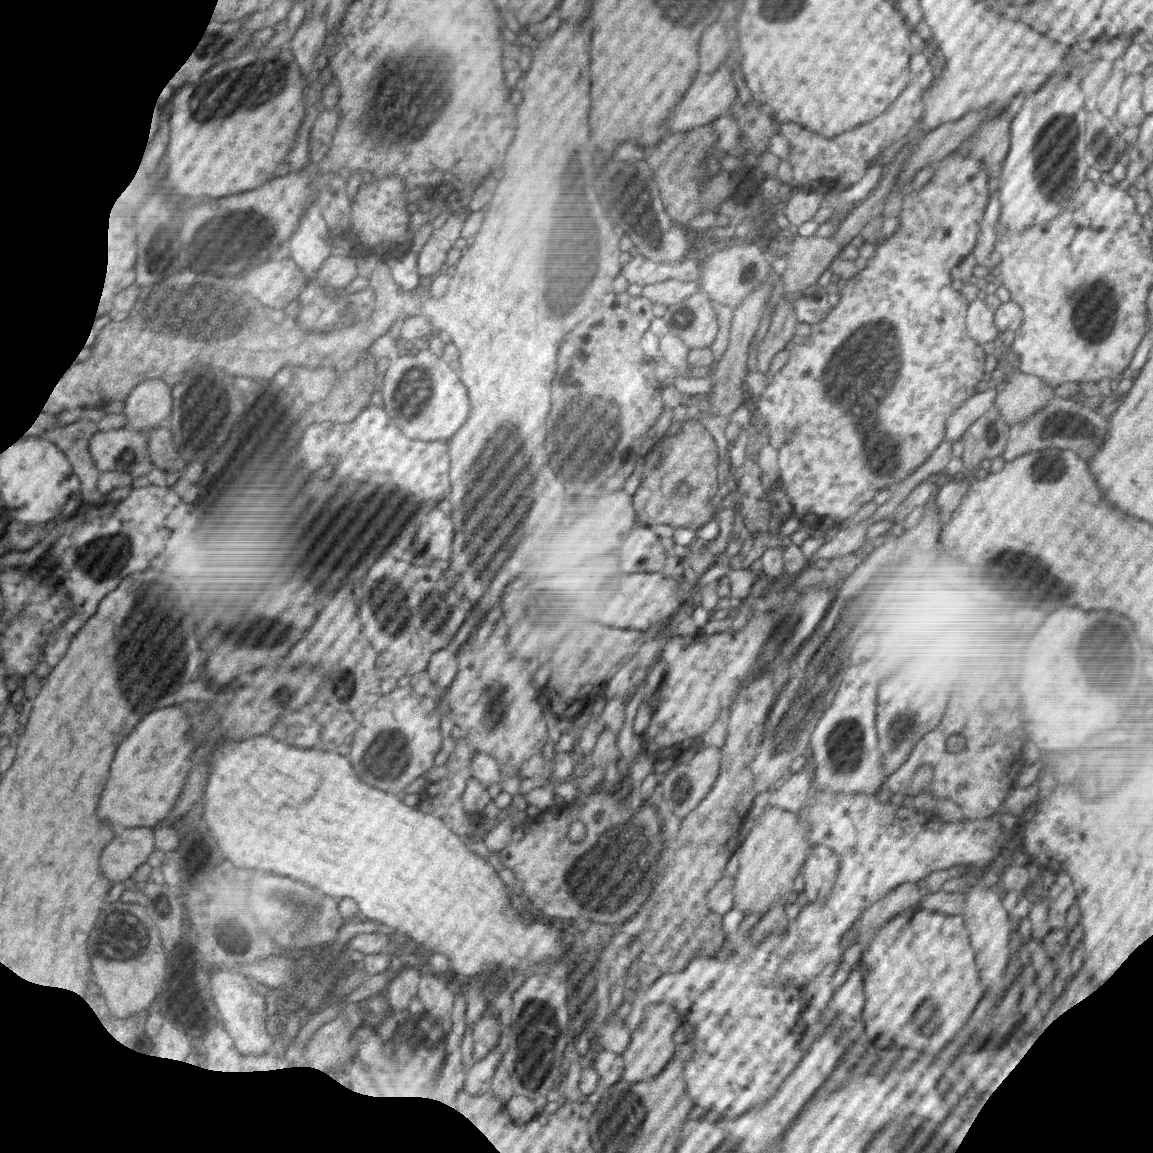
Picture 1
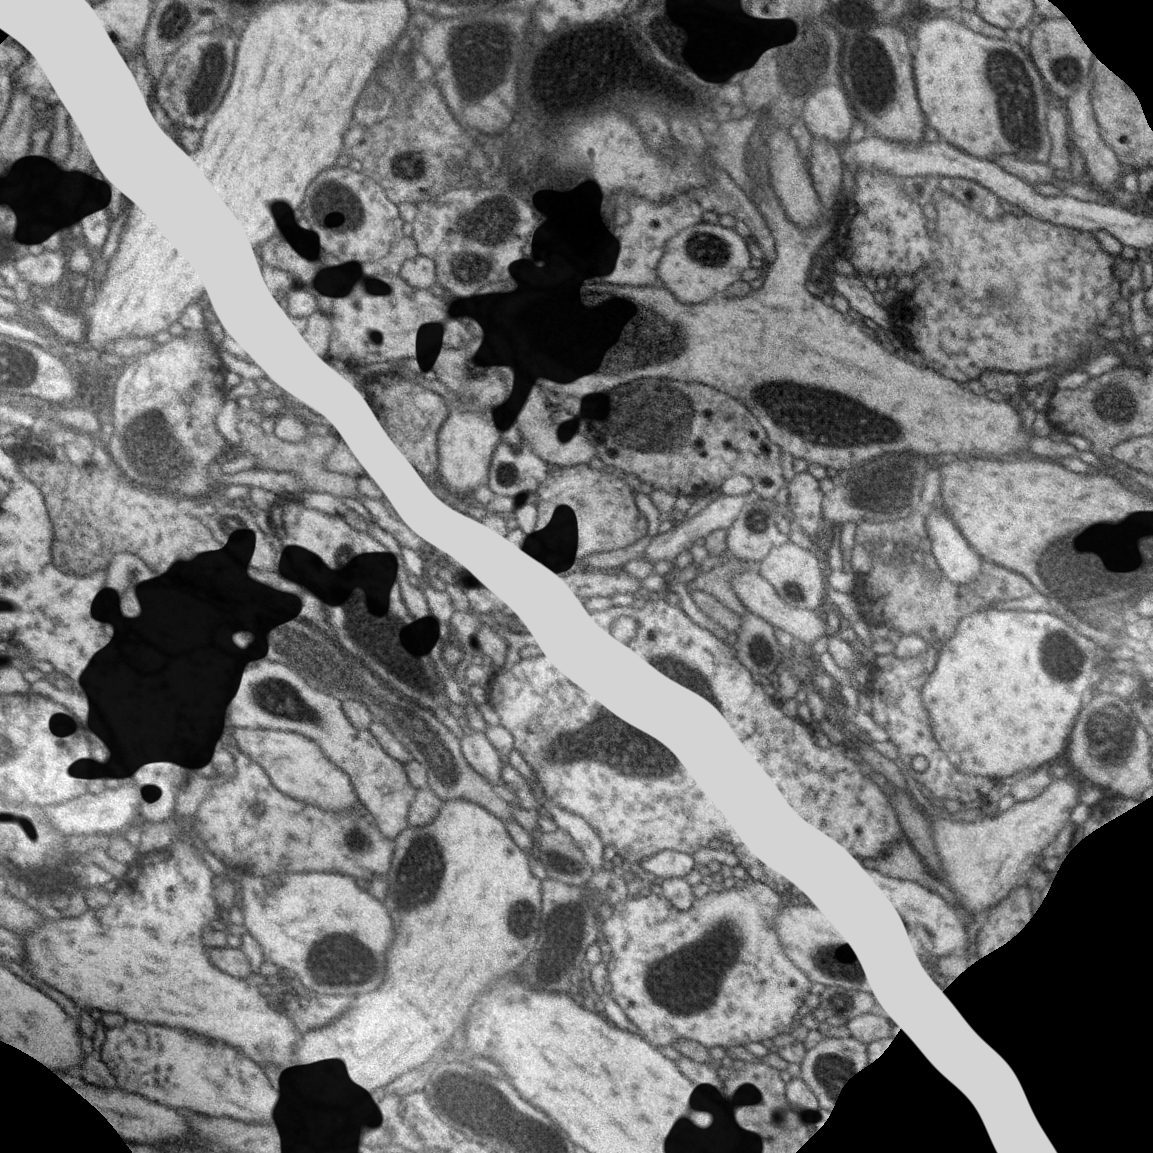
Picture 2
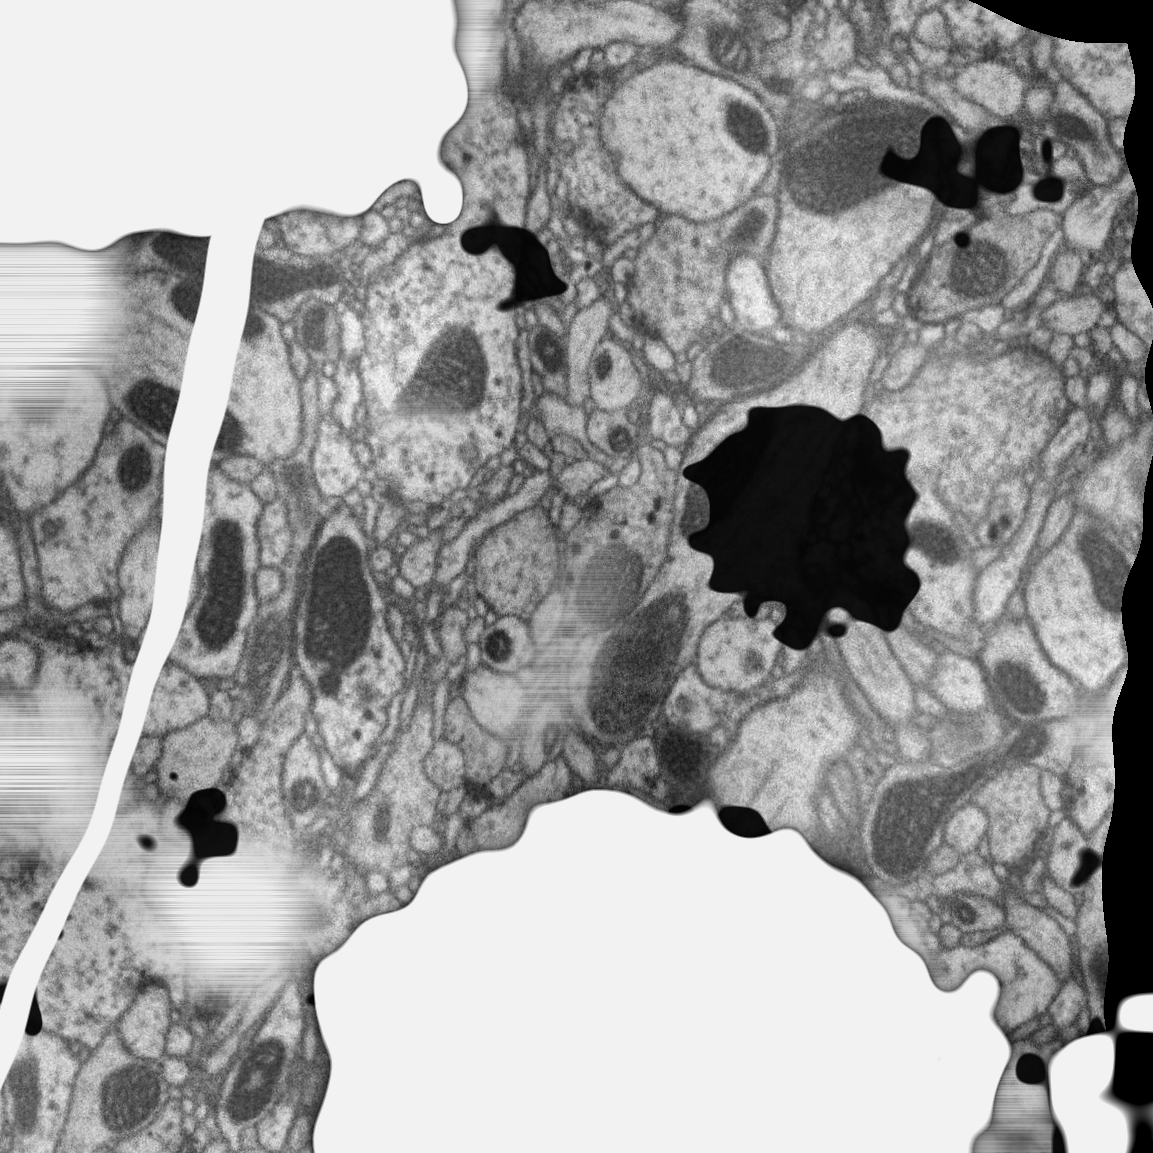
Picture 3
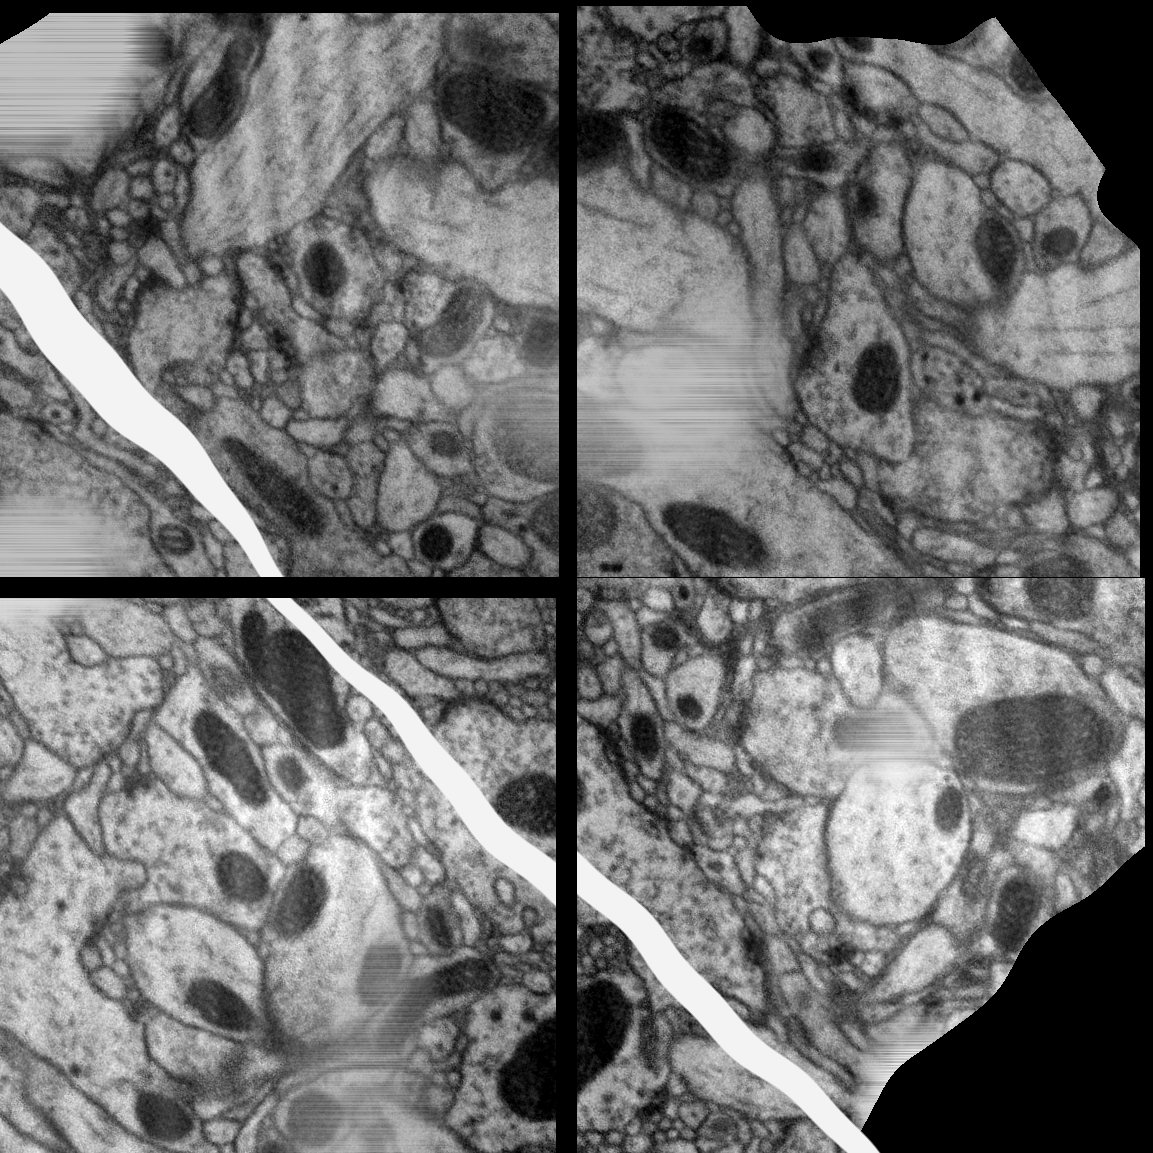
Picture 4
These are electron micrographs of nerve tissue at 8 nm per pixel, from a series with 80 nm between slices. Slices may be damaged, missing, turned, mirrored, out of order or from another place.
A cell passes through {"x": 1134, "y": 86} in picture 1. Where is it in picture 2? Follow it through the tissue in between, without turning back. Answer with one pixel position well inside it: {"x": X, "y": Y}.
{"x": 869, "y": 1026}

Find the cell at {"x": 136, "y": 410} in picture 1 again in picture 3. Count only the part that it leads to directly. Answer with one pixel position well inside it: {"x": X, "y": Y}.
{"x": 967, "y": 827}

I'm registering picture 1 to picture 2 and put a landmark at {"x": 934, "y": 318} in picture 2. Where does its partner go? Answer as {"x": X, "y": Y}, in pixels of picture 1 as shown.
{"x": 455, "y": 154}

